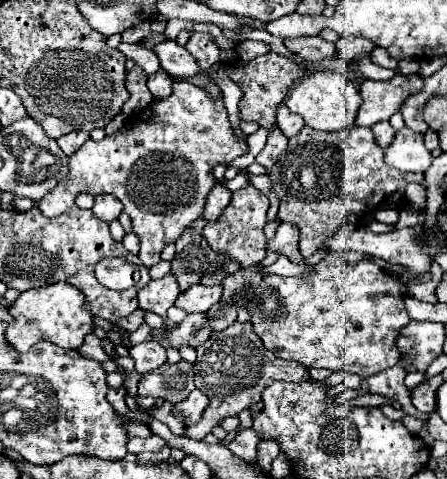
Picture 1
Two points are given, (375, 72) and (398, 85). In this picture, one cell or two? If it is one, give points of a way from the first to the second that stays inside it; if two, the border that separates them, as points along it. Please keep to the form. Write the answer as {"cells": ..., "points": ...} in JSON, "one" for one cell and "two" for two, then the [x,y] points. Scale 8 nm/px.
{"cells":"two","points":[[363,79],[387,81],[391,80],[391,78],[393,78],[393,76],[395,76],[397,72]]}

